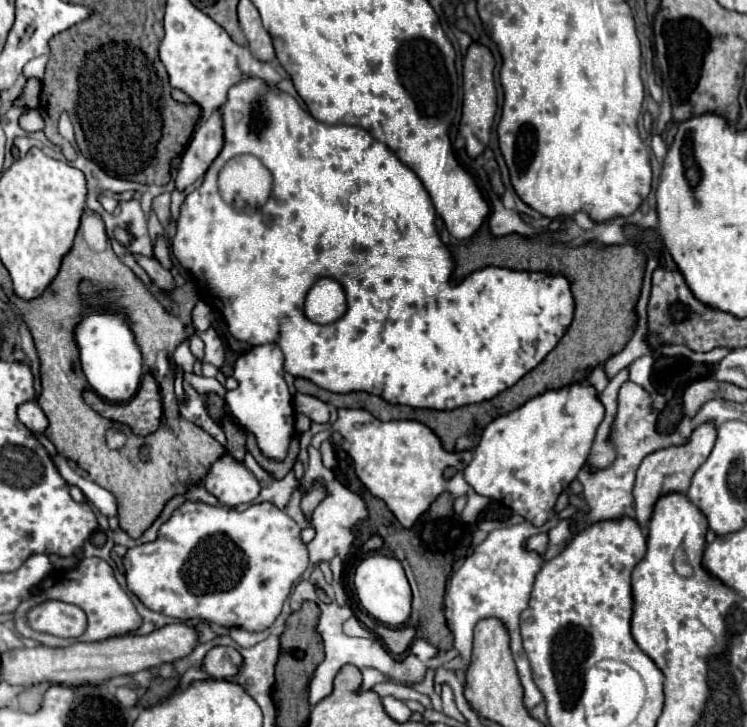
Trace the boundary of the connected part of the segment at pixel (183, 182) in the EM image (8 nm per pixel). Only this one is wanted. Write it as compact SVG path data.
M216 109L208 121L200 121L178 167L176 189L182 191L200 179L212 161L220 155L224 147L224 121L222 109Z

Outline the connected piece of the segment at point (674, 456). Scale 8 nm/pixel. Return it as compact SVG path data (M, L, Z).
M706 421L702 425L698 425L690 437L686 439L684 445L670 445L664 449L658 449L650 455L644 457L644 461L640 463L638 471L636 471L636 483L634 483L634 499L636 499L636 519L640 525L646 525L650 515L652 515L652 507L656 503L656 499L660 495L678 491L678 493L686 493L690 487L690 479L694 475L694 471L708 459L714 443L716 443L716 425L714 421Z

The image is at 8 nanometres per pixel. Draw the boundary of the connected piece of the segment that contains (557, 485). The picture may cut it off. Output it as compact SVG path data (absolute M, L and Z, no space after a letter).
M588 383L546 391L484 427L464 477L476 493L500 499L526 521L540 527L546 523L560 493L584 467L602 419L604 405Z

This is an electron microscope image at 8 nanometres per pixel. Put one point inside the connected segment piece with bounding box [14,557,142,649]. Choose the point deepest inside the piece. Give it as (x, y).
(92, 585)

